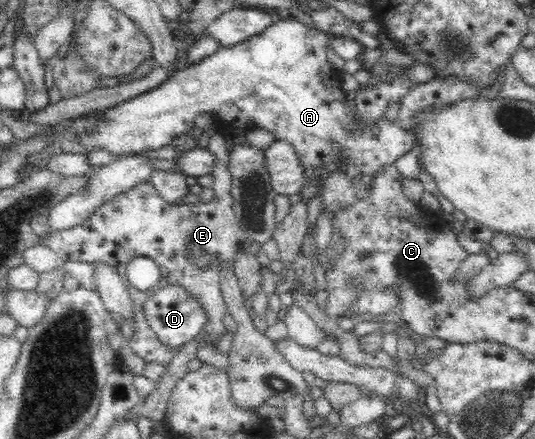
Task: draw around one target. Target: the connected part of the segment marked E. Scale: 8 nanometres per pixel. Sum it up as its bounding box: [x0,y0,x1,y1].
[41,132,253,367]

